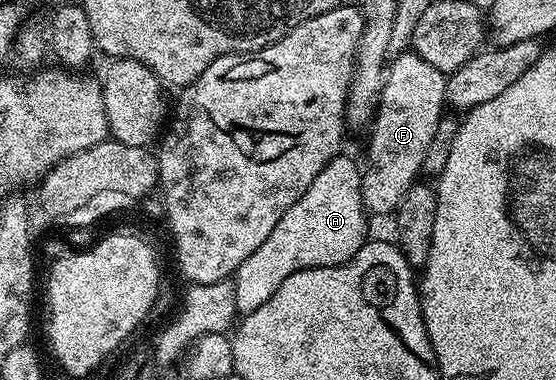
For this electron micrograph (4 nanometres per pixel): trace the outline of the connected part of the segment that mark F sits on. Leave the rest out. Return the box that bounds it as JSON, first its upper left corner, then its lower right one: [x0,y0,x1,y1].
[362,52,447,215]

